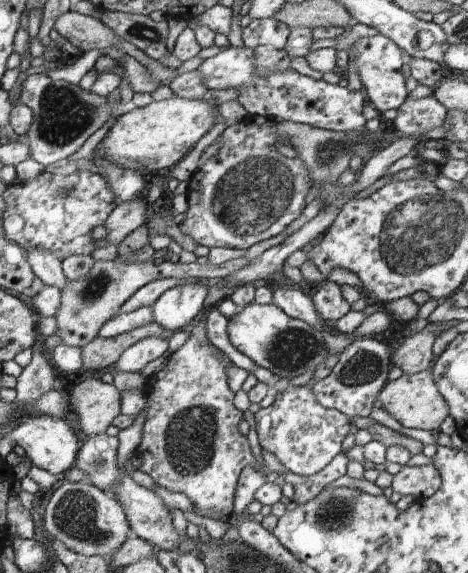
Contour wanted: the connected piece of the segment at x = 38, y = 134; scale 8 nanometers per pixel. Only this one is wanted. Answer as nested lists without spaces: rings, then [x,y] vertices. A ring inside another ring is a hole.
[[[117,72],[102,73],[94,81],[90,91],[85,91],[78,84],[66,81],[54,81],[41,74],[30,75],[21,85],[20,102],[29,106],[34,113],[34,122],[27,132],[29,156],[42,166],[58,162],[78,152],[82,145],[96,130],[100,130],[108,120],[130,112],[136,106],[133,101],[124,104],[119,101],[112,105],[108,101],[111,93],[116,92],[121,81]]]

